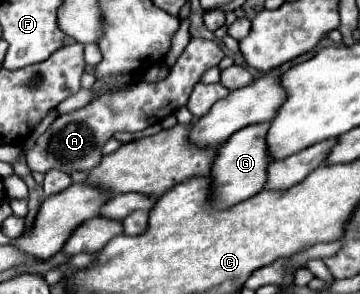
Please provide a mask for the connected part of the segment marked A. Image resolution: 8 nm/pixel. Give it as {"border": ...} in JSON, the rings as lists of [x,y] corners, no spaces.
{"border":[[[191,39],[177,63],[169,69],[169,75],[161,81],[149,83],[149,81],[139,81],[129,85],[127,89],[121,91],[109,91],[99,95],[95,101],[89,105],[59,115],[53,125],[37,137],[35,145],[25,151],[25,159],[31,171],[49,171],[49,169],[59,169],[65,173],[73,171],[89,171],[93,169],[101,155],[101,147],[105,141],[115,133],[115,131],[143,131],[149,125],[161,123],[167,115],[175,113],[179,107],[183,107],[193,91],[193,87],[199,83],[201,75],[219,65],[219,61],[225,57],[223,49],[219,43],[209,41],[209,39]]]}

